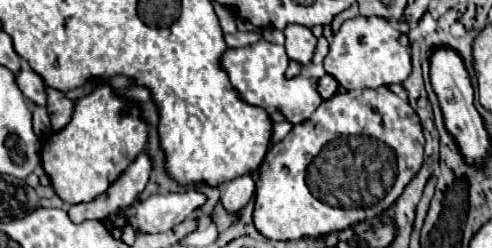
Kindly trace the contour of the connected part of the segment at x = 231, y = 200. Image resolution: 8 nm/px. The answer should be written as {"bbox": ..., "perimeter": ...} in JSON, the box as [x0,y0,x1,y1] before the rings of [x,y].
{"bbox":[221,174,255,214],"perimeter":[[[249,174],[227,182],[227,186],[221,188],[221,204],[223,204],[223,208],[229,214],[239,212],[251,200],[253,190],[255,190],[255,180]]]}

